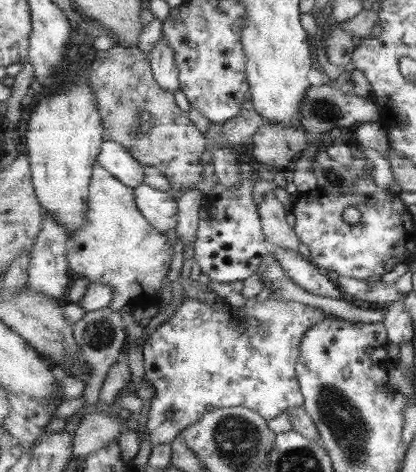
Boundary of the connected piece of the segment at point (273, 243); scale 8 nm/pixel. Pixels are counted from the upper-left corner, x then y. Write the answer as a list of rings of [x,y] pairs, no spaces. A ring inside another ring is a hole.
[[[271,191],[266,193],[264,202],[260,204],[259,212],[263,223],[263,231],[266,234],[266,246],[270,252],[277,247],[284,249],[295,249],[300,247],[300,238],[295,232],[295,228],[288,225],[288,215],[291,211],[286,211],[284,205],[276,199],[276,195]]]

